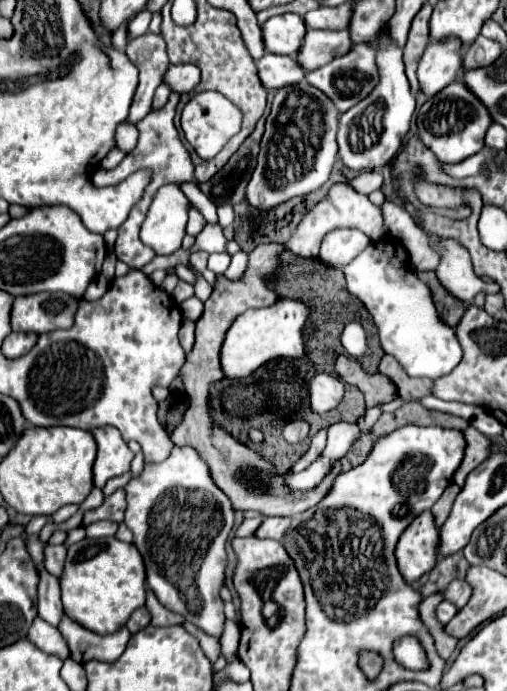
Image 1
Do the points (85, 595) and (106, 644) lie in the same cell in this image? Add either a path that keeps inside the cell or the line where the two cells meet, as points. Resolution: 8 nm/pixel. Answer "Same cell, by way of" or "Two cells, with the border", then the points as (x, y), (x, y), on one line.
Two cells, with the border (63, 611), (69, 617), (72, 617), (76, 624), (81, 624), (84, 628), (90, 629), (99, 635), (112, 635), (126, 626)

